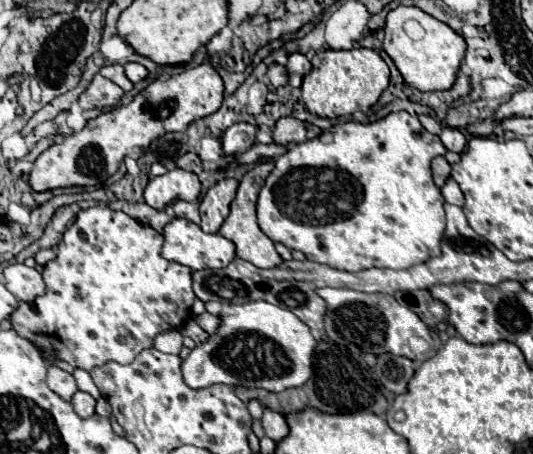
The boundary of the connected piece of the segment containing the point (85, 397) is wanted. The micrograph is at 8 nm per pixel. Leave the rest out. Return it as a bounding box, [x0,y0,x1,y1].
[72,392,96,418]

